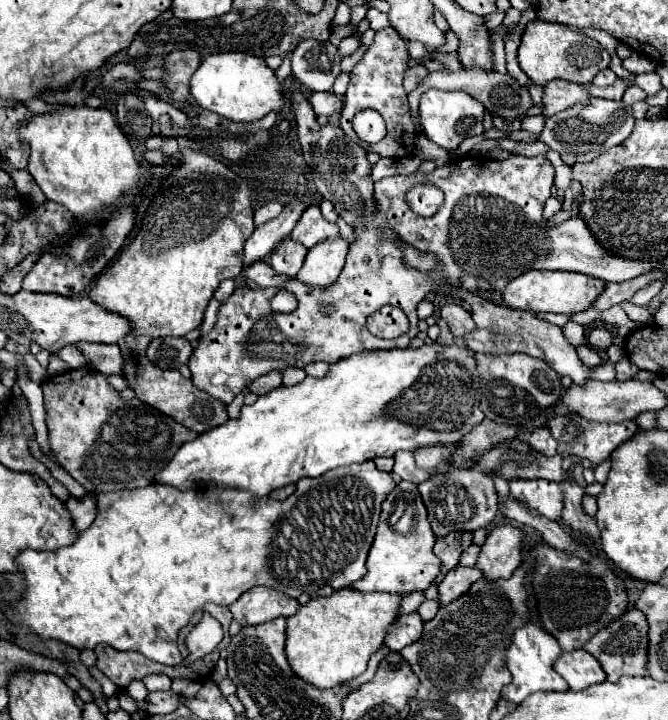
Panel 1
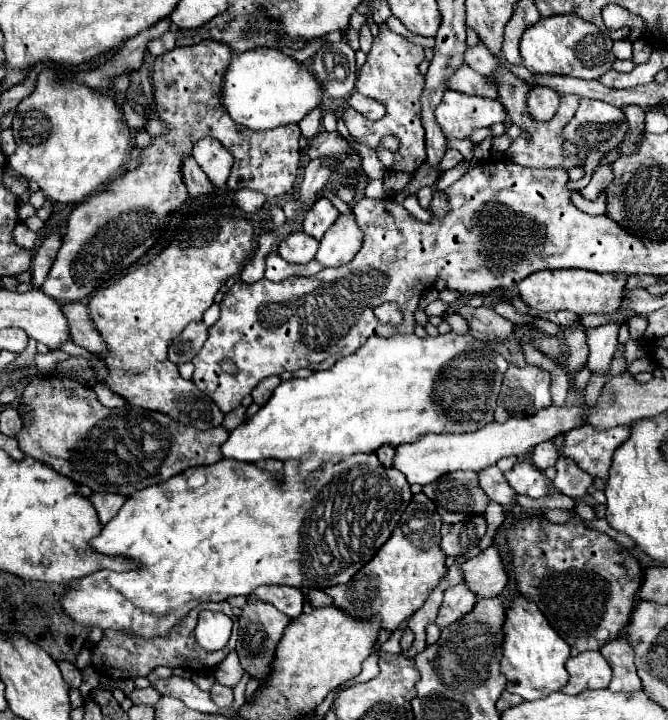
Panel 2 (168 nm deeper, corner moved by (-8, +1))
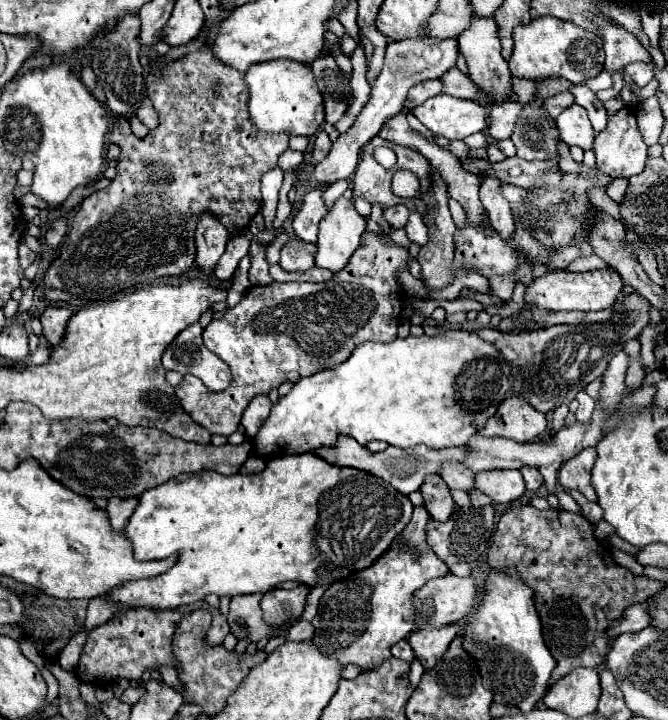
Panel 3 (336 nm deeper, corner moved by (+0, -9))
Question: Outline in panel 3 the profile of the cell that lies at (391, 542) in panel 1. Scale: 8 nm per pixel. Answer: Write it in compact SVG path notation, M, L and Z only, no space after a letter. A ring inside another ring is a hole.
M415 508L411 522L393 540L393 544L389 546L389 550L385 554L381 554L367 570L359 570L359 572L351 574L349 578L341 580L339 584L333 582L325 590L325 594L319 602L319 608L317 608L317 616L313 618L313 626L317 628L313 640L321 648L323 654L337 658L343 666L357 664L361 670L367 670L367 668L373 668L373 666L389 660L391 646L397 644L399 640L407 638L413 632L415 592L419 588L423 588L423 584L427 584L431 578L439 578L439 576L445 576L449 572L447 564L443 560L439 560L435 556L435 552L431 552L431 546L427 544L427 538L425 538L427 518L429 518L429 514L425 508Z

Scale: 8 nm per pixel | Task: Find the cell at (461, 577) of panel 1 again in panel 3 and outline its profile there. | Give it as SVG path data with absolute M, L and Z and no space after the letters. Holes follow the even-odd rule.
M449 624L447 628L431 628L431 630L419 630L409 636L409 644L415 652L415 656L423 662L425 670L433 668L437 658L443 656L451 640L461 632L463 624Z

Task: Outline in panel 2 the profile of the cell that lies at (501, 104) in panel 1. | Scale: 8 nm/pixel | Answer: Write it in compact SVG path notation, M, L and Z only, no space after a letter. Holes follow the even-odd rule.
M459 66L457 70L453 70L451 76L447 76L445 80L447 88L463 92L463 94L479 94L479 96L487 96L487 98L497 98L497 88L487 82L485 76L481 76L479 72L471 70L469 66Z

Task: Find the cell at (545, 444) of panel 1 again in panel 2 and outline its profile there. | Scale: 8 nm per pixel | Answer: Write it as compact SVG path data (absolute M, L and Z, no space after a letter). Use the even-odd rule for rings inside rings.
M551 440L541 442L539 446L533 448L531 460L533 460L535 468L539 468L541 472L545 472L545 468L549 468L549 466L555 466L555 462L557 462L557 450L555 450L555 444L553 444Z

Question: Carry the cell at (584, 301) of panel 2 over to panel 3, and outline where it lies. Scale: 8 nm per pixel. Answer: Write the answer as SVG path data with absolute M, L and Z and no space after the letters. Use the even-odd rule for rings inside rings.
M613 268L593 270L593 272L547 272L541 278L535 278L531 286L525 290L525 302L547 312L563 312L563 310L605 310L611 308L621 294L623 280Z

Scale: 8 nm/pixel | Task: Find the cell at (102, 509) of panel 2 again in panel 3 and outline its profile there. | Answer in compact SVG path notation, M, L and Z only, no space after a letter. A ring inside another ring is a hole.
M115 498L115 500L109 500L105 510L107 510L107 516L109 516L111 528L121 532L125 528L125 524L127 524L129 516L133 514L135 506L137 506L137 498L125 498L125 500Z

